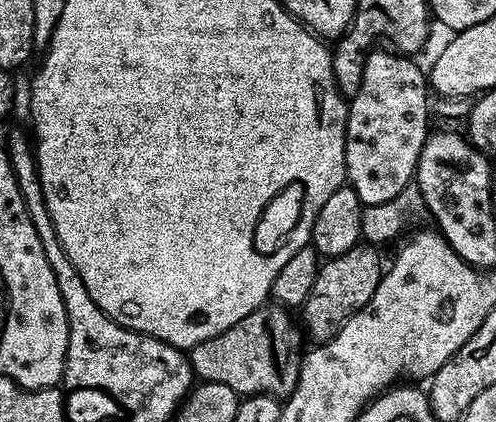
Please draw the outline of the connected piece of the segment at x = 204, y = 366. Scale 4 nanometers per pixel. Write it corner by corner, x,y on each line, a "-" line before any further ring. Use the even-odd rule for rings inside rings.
267,303
253,310
241,323
221,331
221,335
213,335
213,339
205,339
205,343
197,343
189,350
191,372
200,382
212,381
225,383
225,387
233,387
241,395
267,393
271,397
286,399
299,382
299,333
291,326
292,315
284,306
278,303

